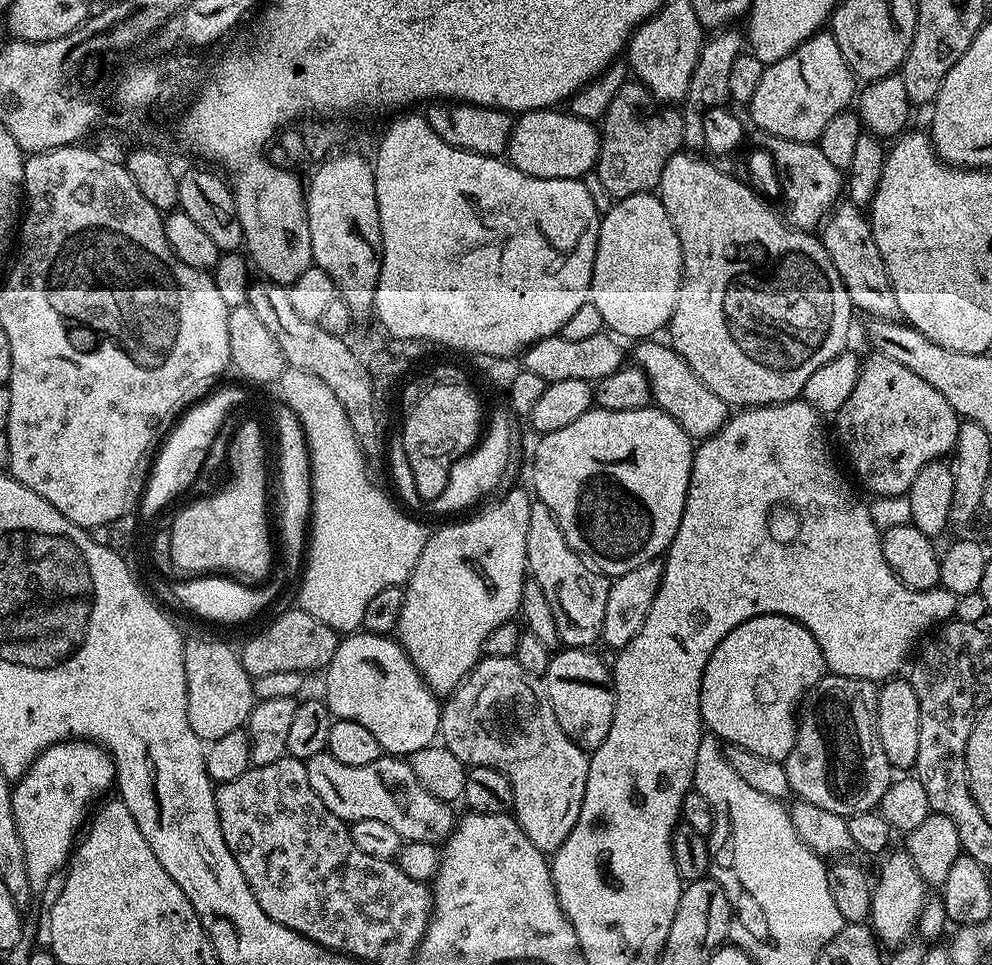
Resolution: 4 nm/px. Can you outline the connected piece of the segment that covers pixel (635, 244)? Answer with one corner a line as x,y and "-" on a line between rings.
652,192
634,194
625,200
615,201
612,207
603,213
600,237
596,243
590,302
598,306
602,322
609,333
620,338
629,336
632,342
655,337
655,332
659,328
660,331
667,329
668,322
672,319
674,306
678,302
680,274
683,270
684,259
678,234
670,222
670,214
666,214
666,206
662,206
659,195

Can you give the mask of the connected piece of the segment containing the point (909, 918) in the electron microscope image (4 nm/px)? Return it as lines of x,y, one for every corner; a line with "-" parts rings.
889,851
883,857
880,877
875,877
872,889
872,915
870,927
876,933
881,945
903,946
913,939
920,923
920,915
926,903
924,879
918,874
914,862
907,851

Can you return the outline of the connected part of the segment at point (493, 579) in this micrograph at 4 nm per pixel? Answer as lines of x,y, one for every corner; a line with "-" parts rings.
513,486
500,496
501,500
494,501
477,516
433,531
422,554
418,554
418,562
404,588
402,614
395,635
428,689
437,697
451,696
482,659
486,638
520,611
522,586
528,572
526,526
530,526
530,506
534,503
529,489
525,488

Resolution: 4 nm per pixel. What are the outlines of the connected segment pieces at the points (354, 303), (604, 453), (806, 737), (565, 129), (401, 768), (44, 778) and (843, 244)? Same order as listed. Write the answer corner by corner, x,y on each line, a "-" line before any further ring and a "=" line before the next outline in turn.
348,152
345,156
329,155
327,158
319,161
315,165
316,168
312,172
312,177
306,180
306,191
304,193
304,209
306,210
306,218
308,219
308,246
310,249
310,260
315,267
326,270
326,274
330,274
330,278
334,282
338,296
344,300
346,306
352,311
353,317
360,318
373,311
376,307
376,287
378,286
378,278
380,277
380,223
378,222
378,198
374,190
374,174
372,173
373,165
368,164
360,156
=
649,406
642,410
606,410
593,407
582,418
570,422
570,426
562,426
562,430
545,432
536,444
536,457
532,460
532,484
534,496
539,503
545,504
554,514
566,542
580,556
583,556
593,568
599,570
605,577
615,578
634,570
634,566
642,566
642,562
663,557
672,544
674,534
678,534
678,526
682,522
682,510
686,506
686,494
690,486
692,473
692,457
694,455
694,441
692,437
670,418
660,408
=
826,674
807,693
808,705
804,708
804,717
799,717
796,741
788,757
782,761
792,792
800,795
797,797
803,803
822,806
822,810
830,810
830,814
845,818
871,812
879,805
892,784
894,769
876,733
877,691
873,681
=
540,108
515,117
506,159
527,176
578,180
595,169
599,153
600,130
593,121
578,118
568,110
=
325,750
314,754
314,758
310,758
306,763
310,774
310,786
314,786
314,794
322,798
326,810
333,812
339,820
351,822
374,818
374,822
386,822
386,826
398,830
400,839
404,842
413,840
439,845
452,833
454,815
452,816
451,810
448,809
451,807
445,801
434,798
434,794
430,794
430,790
426,790
426,786
418,782
412,765
407,759
382,754
374,762
370,762
370,766
342,766
338,758
334,758
=
91,740
52,744
15,781
12,790
14,822
25,852
26,874
33,889
40,890
55,872
65,871
89,819
90,809
101,799
99,796
115,784
116,767
112,755
=
851,202
837,203
823,221
818,235
826,254
830,254
830,262
834,262
834,270
838,270
850,294
853,309
860,311
861,308
862,311
869,312
869,317
877,320
896,320
900,316
898,298
894,298
892,283
882,262
882,254
878,254
878,242
874,242
871,219
860,207

